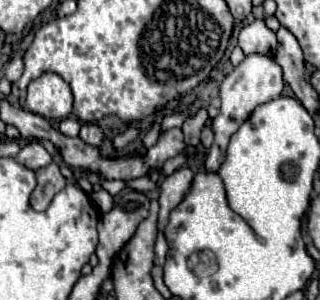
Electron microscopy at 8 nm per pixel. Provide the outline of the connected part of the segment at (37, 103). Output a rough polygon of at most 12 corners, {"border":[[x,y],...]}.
{"border":[[56,73],[28,85],[26,109],[46,119],[72,113],[70,85]]}

